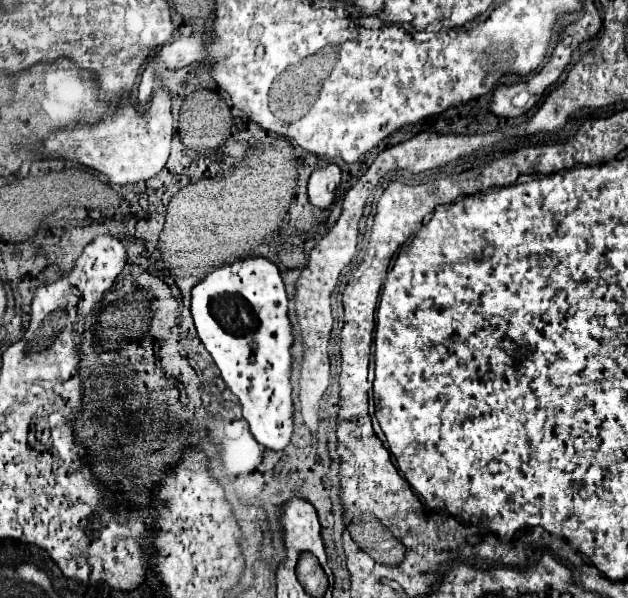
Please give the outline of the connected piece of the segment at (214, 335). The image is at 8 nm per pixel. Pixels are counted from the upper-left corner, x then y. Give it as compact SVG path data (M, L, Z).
M252 255L218 267L192 287L190 311L200 341L218 365L222 379L238 397L250 433L268 449L282 451L292 435L292 385L288 297L276 263Z

